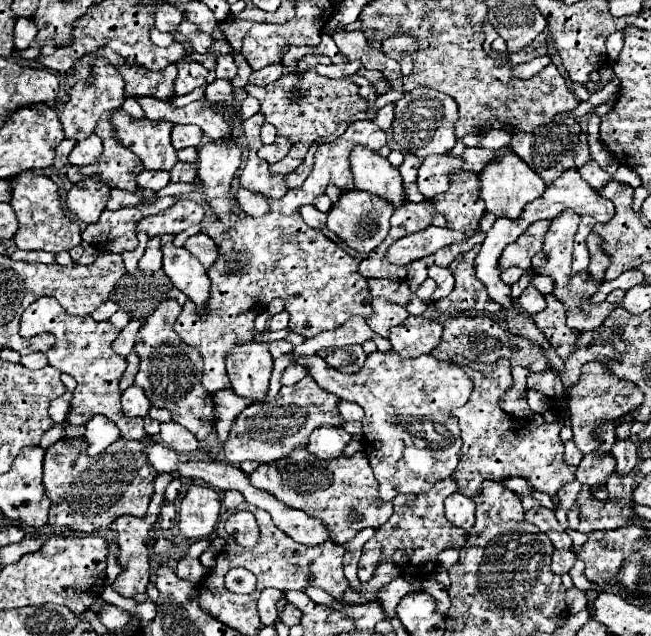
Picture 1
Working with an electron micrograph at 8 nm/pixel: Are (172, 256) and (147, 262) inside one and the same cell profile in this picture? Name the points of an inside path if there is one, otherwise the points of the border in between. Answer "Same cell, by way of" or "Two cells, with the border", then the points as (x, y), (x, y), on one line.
Two cells, with the border (162, 244), (162, 247), (160, 248), (163, 254), (162, 270)

